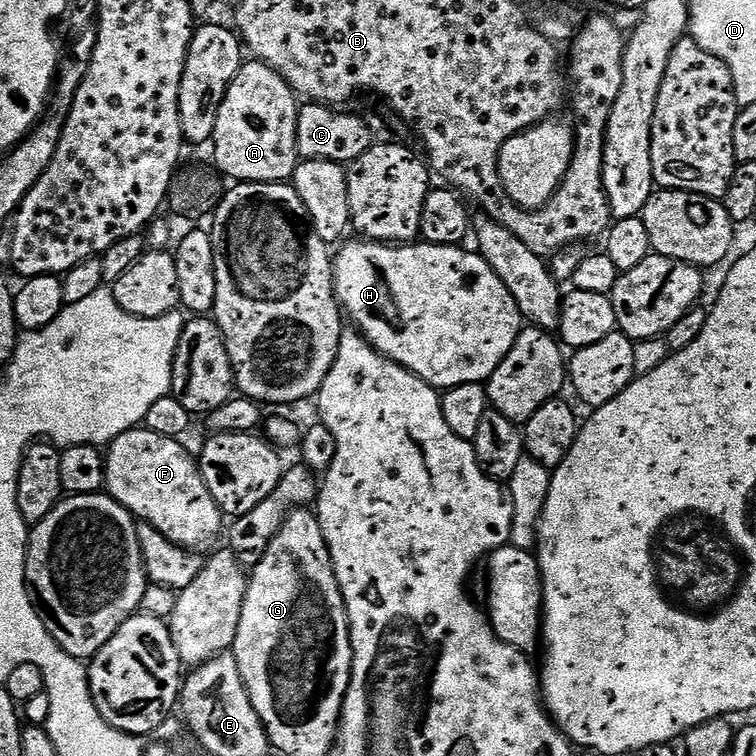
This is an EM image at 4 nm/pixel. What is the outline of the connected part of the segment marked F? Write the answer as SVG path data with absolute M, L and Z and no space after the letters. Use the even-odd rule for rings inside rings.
M143 426L132 428L107 445L104 486L107 495L113 496L137 521L154 526L177 548L204 554L219 538L226 520L203 481L197 457L180 444L183 443L177 437L154 434Z

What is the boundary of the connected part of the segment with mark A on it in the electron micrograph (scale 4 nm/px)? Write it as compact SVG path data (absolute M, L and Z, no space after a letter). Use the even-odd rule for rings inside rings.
M259 62L241 64L234 82L226 90L210 141L211 147L216 147L215 167L232 182L279 184L291 181L298 163L297 111L296 93L275 70Z

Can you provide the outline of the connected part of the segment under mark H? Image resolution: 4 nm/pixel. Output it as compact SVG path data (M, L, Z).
M367 238L355 239L349 239L339 249L341 252L337 251L335 253L332 265L332 285L336 288L336 301L340 303L343 315L349 321L352 319L356 323L353 324L355 331L359 332L367 340L368 345L376 352L380 352L385 359L401 364L406 370L410 370L415 376L422 378L427 384L432 385L437 390L447 390L463 384L484 384L489 380L494 374L496 367L506 358L506 354L510 354L510 350L522 330L522 317L518 306L514 302L514 298L510 298L510 290L506 290L506 285L503 284L502 278L498 278L498 274L494 274L494 270L490 270L490 262L486 262L486 258L482 258L479 252L475 250L467 252L467 247L455 244L409 242L397 246Z

